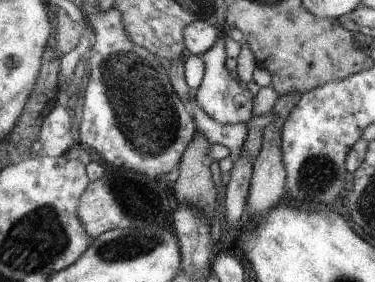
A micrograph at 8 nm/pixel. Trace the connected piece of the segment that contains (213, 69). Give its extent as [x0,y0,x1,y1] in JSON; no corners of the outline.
[195,38,253,125]

